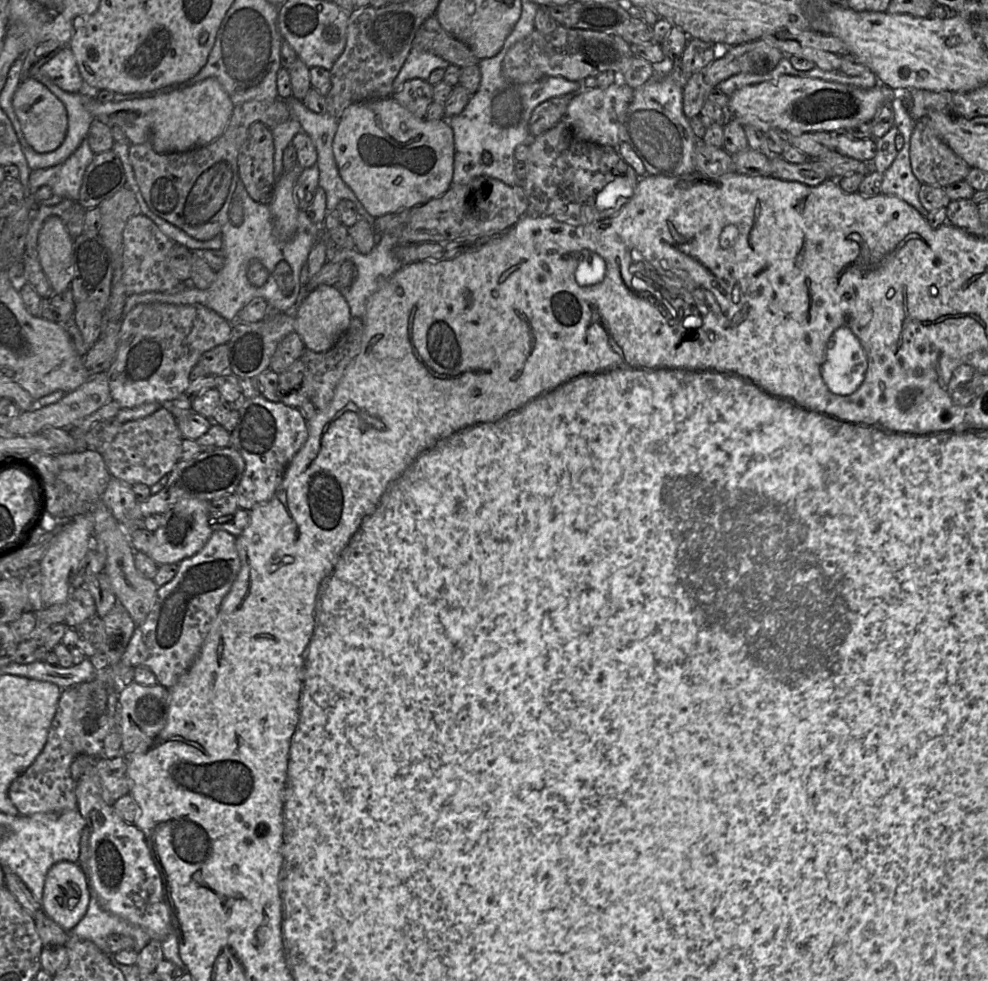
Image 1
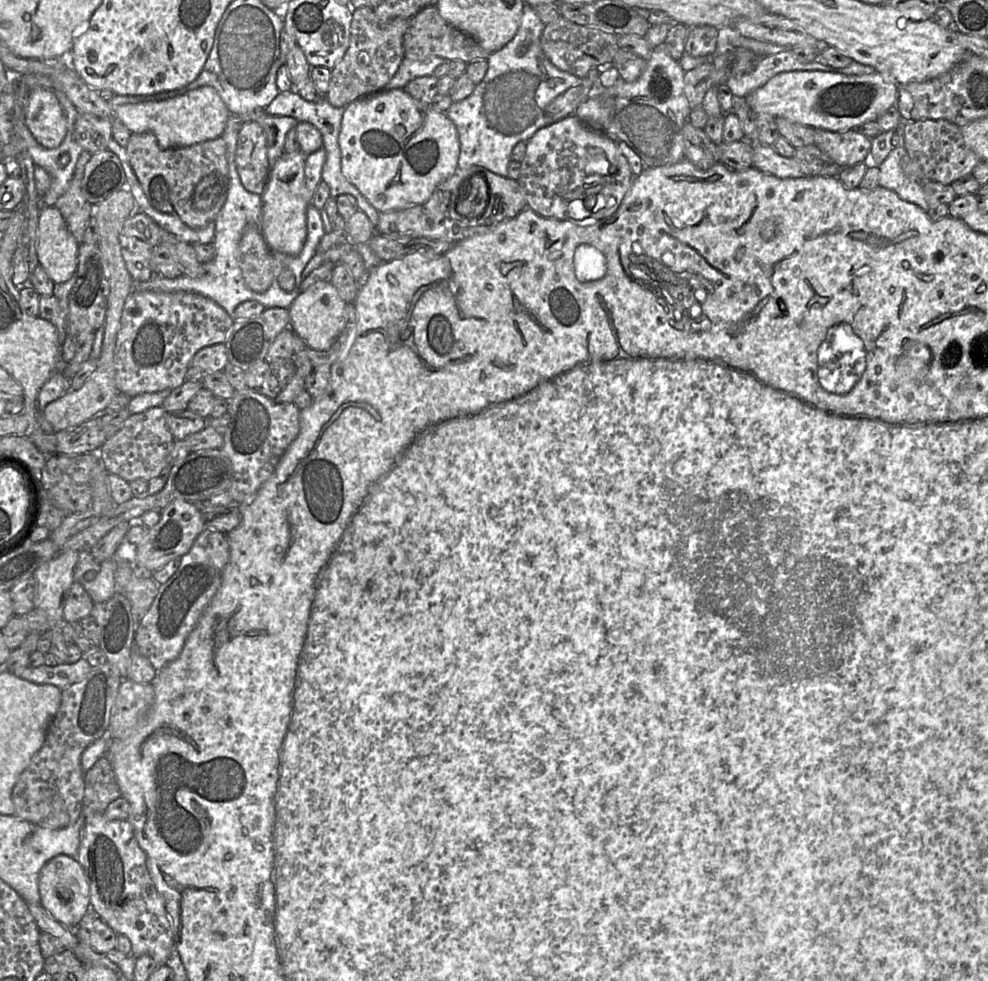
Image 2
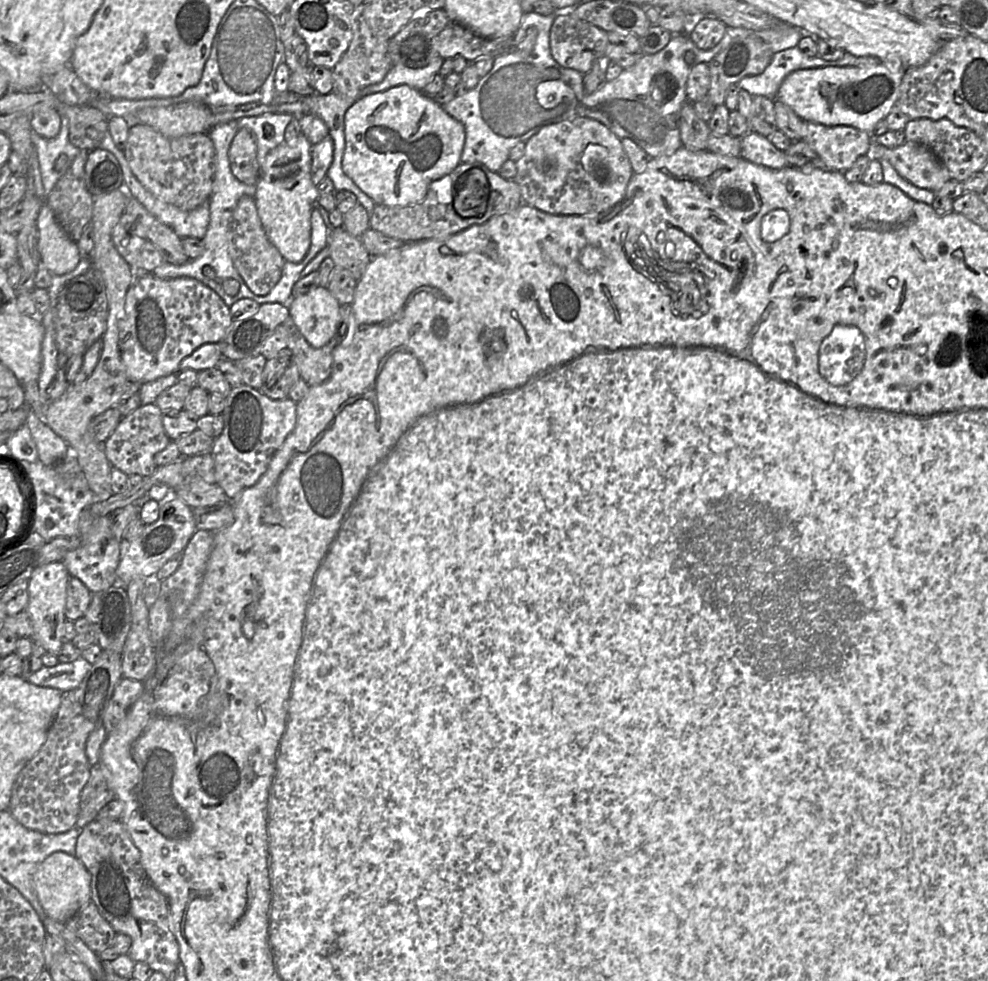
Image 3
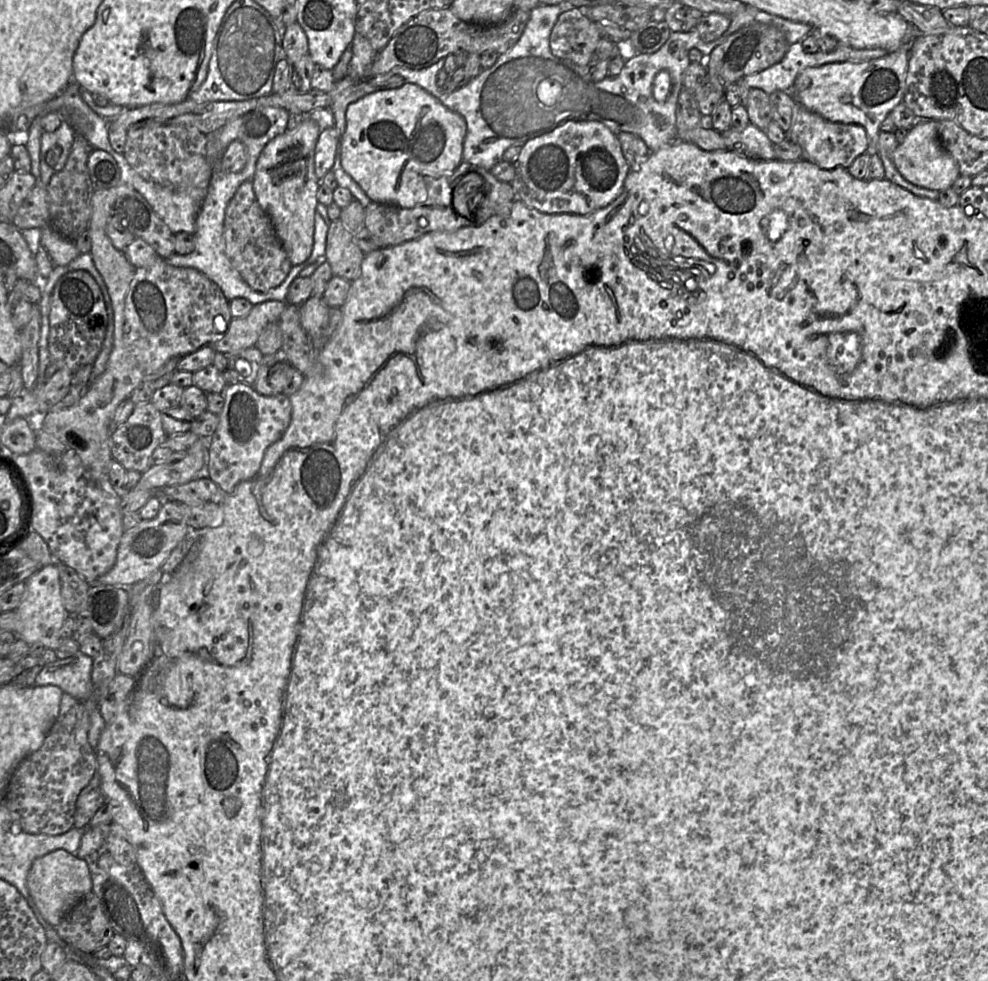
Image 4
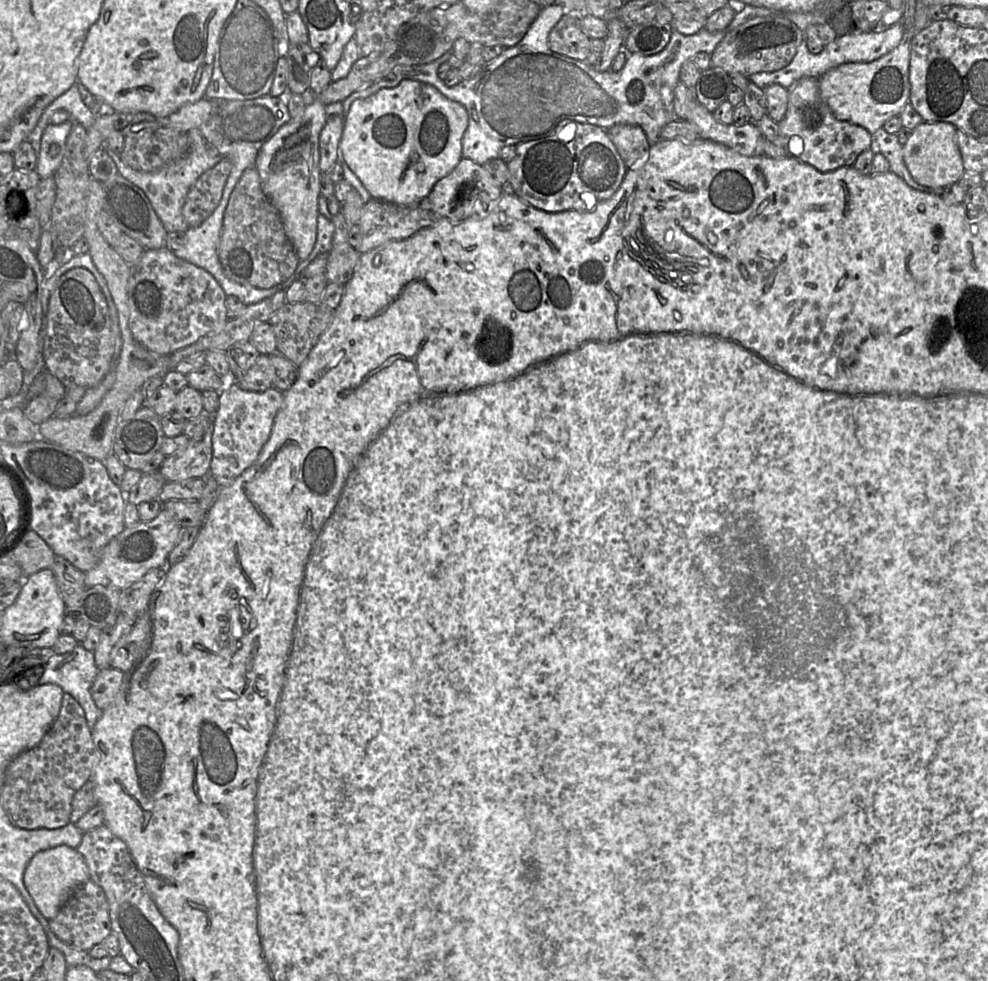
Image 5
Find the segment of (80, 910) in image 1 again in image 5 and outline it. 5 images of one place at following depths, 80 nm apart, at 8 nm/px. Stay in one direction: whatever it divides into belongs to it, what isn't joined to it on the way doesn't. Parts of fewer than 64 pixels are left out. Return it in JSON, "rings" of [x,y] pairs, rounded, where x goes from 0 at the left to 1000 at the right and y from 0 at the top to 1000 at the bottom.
{"rings":[[[67,861],[40,867],[29,879],[25,891],[24,901],[32,913],[41,932],[52,939],[68,919],[74,908],[91,896],[89,883],[84,873]]]}

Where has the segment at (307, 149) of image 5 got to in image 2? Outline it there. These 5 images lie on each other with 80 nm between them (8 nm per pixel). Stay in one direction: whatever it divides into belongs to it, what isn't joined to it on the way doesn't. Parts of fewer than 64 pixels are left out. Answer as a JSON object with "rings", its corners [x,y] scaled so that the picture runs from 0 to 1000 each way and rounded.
{"rings":[[[301,153],[286,158],[274,170],[272,181],[266,197],[265,203],[265,238],[275,256],[281,256],[294,261],[300,261],[307,255],[311,243],[311,214],[315,209],[310,205],[309,192],[309,166],[310,158]]]}

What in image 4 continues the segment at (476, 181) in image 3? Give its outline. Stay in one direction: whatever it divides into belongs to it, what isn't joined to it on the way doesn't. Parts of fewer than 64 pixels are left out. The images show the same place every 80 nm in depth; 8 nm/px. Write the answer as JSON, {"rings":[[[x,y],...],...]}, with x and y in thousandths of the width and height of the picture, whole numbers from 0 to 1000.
{"rings":[[[481,175],[471,178],[460,193],[459,210],[469,221],[478,222],[490,202],[491,186]]]}

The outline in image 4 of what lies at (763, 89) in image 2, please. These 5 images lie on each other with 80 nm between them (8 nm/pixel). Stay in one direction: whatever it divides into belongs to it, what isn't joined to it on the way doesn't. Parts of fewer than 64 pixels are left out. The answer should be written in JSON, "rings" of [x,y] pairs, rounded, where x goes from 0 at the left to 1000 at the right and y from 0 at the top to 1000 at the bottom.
{"rings":[[[925,30],[913,48],[888,60],[816,69],[807,77],[800,94],[806,104],[837,122],[874,129],[883,152],[883,145],[889,143],[892,125],[914,102],[921,51],[928,35]]]}

